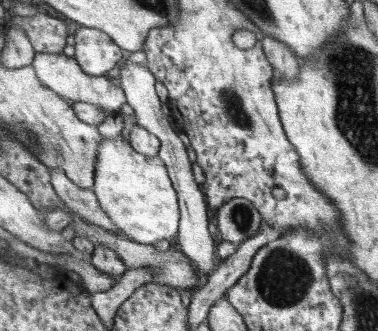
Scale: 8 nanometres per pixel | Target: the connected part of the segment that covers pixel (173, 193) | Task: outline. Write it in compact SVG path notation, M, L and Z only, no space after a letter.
M122 135L114 140L104 138L98 152L96 183L92 189L99 197L101 206L127 238L141 244L157 244L161 240L173 242L173 238L178 236L181 222L180 200L168 167L160 155L145 156L137 152Z

